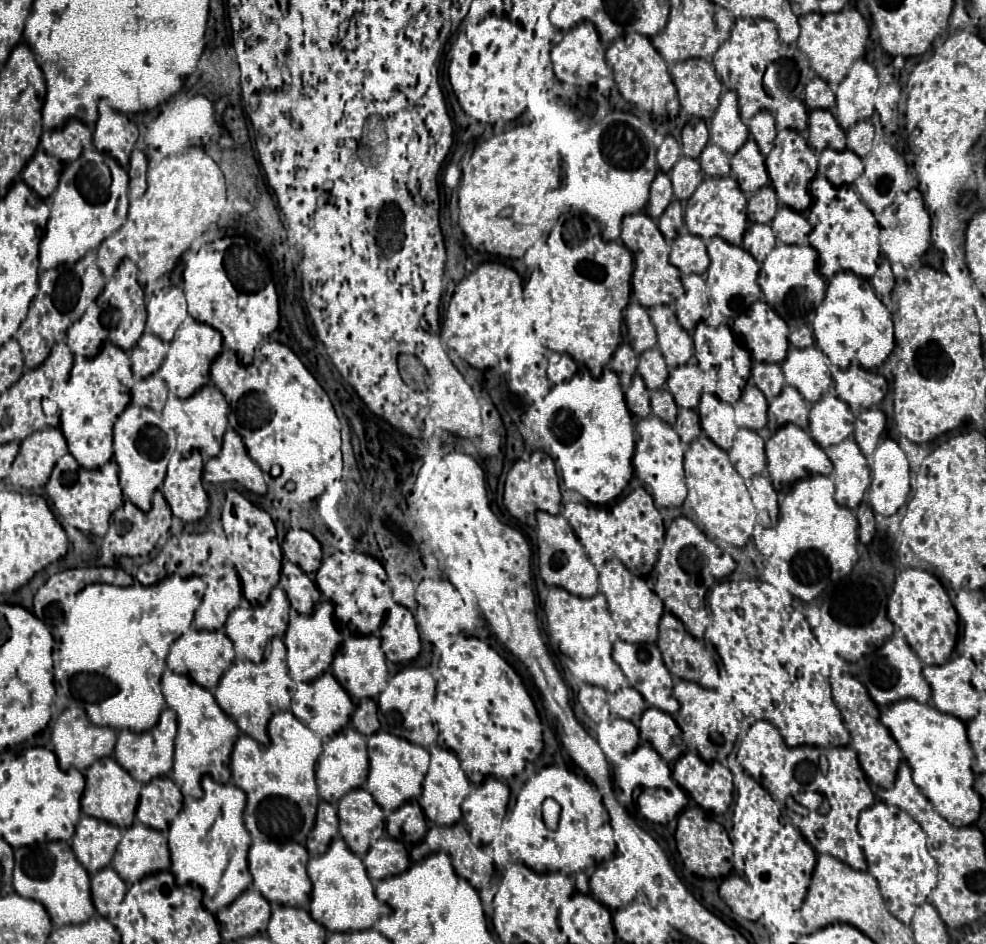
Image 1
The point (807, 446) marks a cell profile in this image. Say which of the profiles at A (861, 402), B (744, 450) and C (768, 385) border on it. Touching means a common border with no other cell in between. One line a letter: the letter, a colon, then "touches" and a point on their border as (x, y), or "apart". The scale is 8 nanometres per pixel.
A: apart
B: touches (765, 453)
C: apart

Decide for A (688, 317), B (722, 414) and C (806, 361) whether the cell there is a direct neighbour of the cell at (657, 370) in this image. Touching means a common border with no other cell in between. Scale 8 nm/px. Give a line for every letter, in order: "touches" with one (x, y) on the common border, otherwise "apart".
A: apart
B: apart
C: apart

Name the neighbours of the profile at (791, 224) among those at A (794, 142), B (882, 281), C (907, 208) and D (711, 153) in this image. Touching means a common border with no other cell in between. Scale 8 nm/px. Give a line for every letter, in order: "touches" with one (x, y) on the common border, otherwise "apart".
A: touches (788, 206)
B: apart
C: apart
D: apart

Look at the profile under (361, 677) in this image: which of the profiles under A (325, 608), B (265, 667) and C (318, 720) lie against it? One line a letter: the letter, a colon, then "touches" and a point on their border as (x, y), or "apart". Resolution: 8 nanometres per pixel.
A: touches (334, 656)
B: apart
C: touches (342, 686)

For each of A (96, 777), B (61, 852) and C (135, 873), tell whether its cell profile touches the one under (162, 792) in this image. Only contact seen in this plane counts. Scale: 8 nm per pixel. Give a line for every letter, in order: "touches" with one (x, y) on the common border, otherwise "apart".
A: touches (137, 803)
B: apart
C: touches (144, 824)

